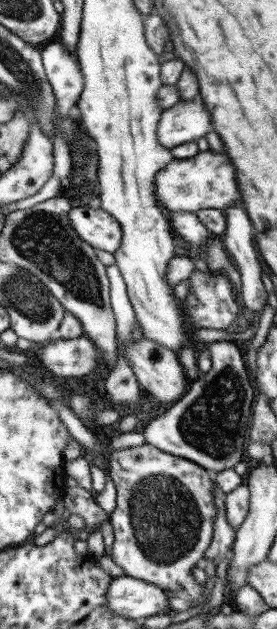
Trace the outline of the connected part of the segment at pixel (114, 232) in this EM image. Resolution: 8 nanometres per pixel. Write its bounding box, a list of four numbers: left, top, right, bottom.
[67,204,121,253]

